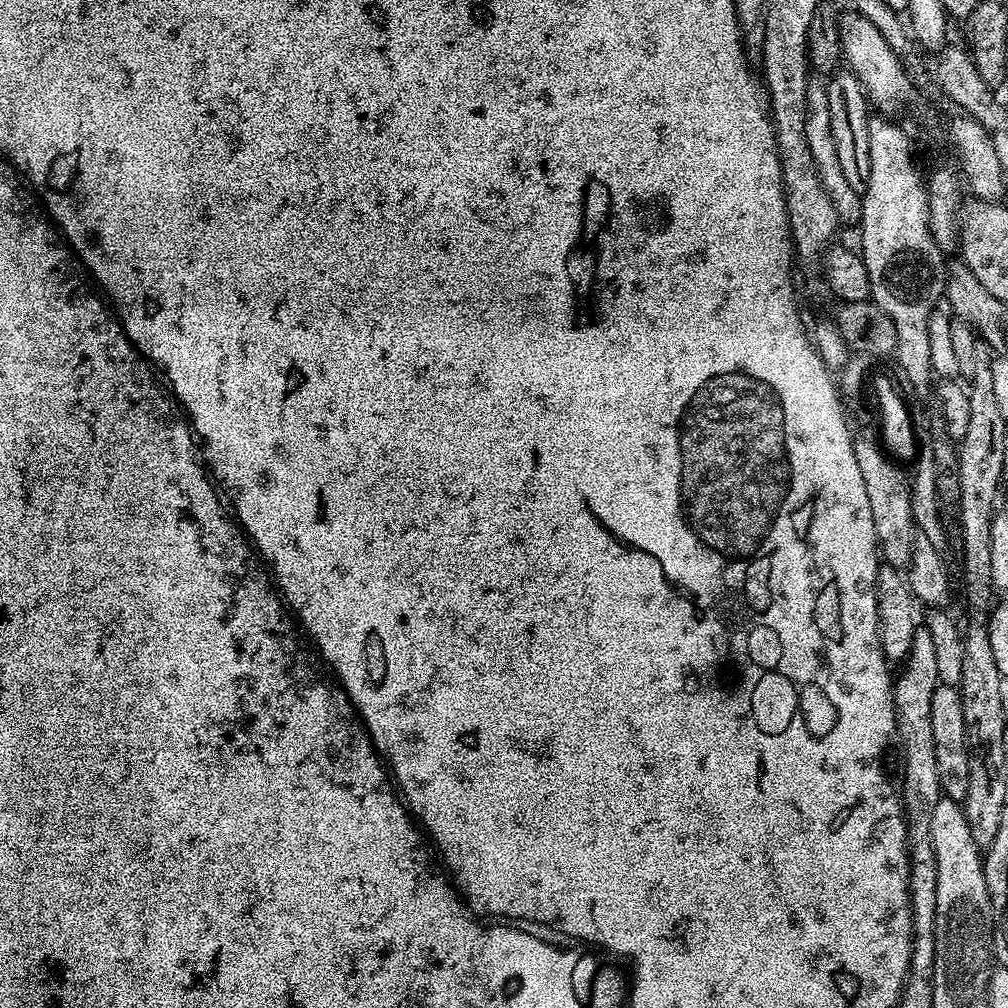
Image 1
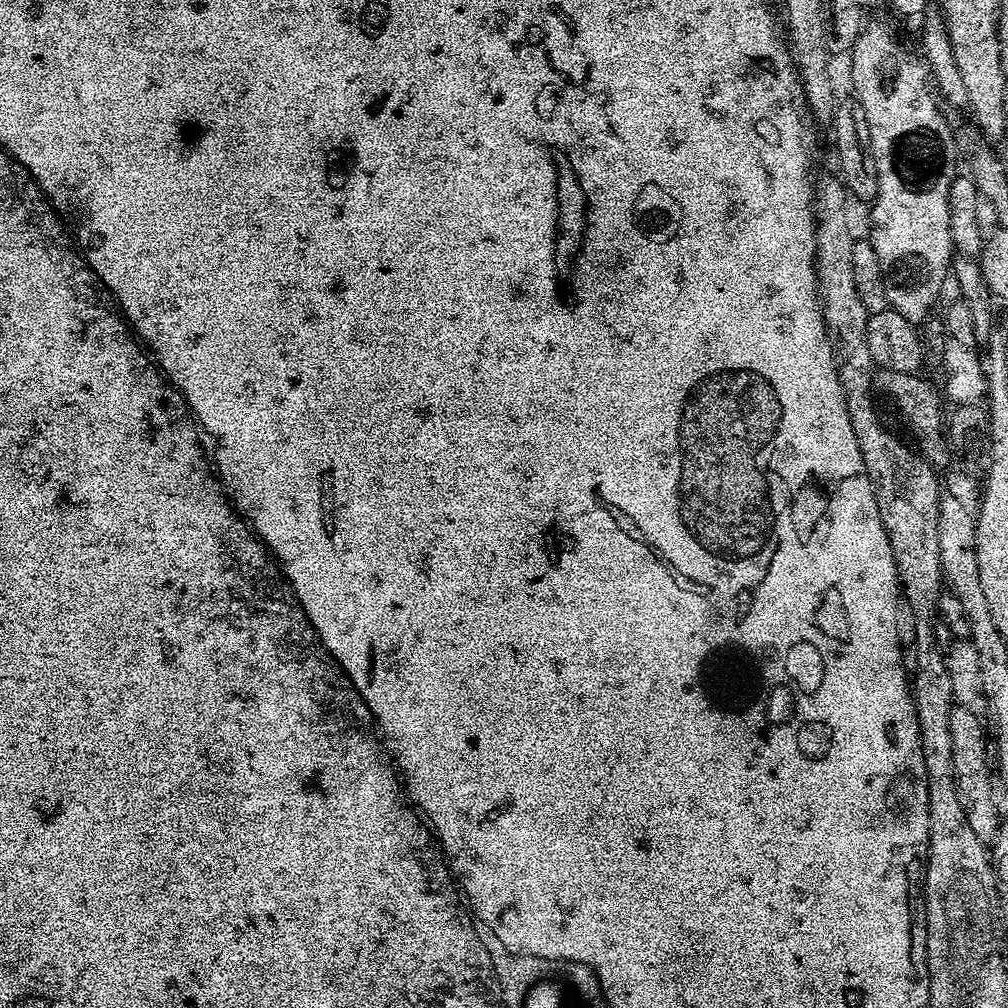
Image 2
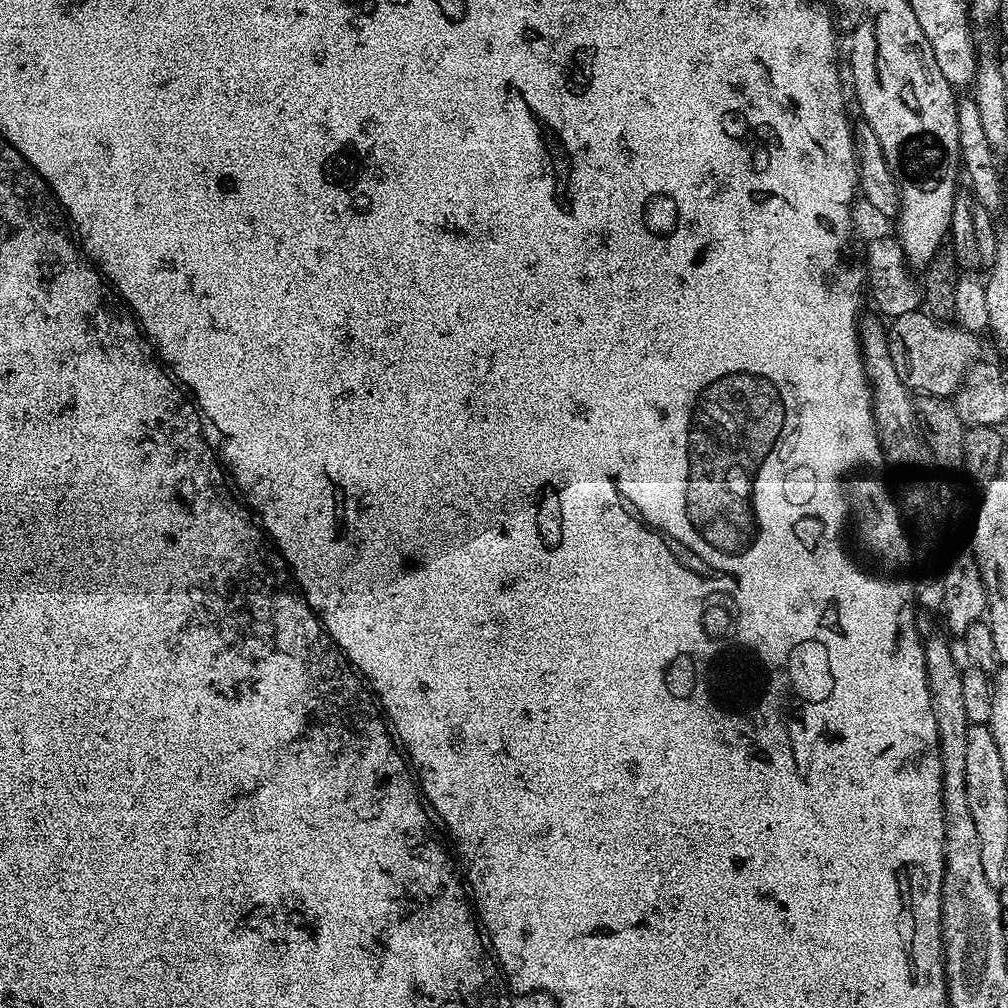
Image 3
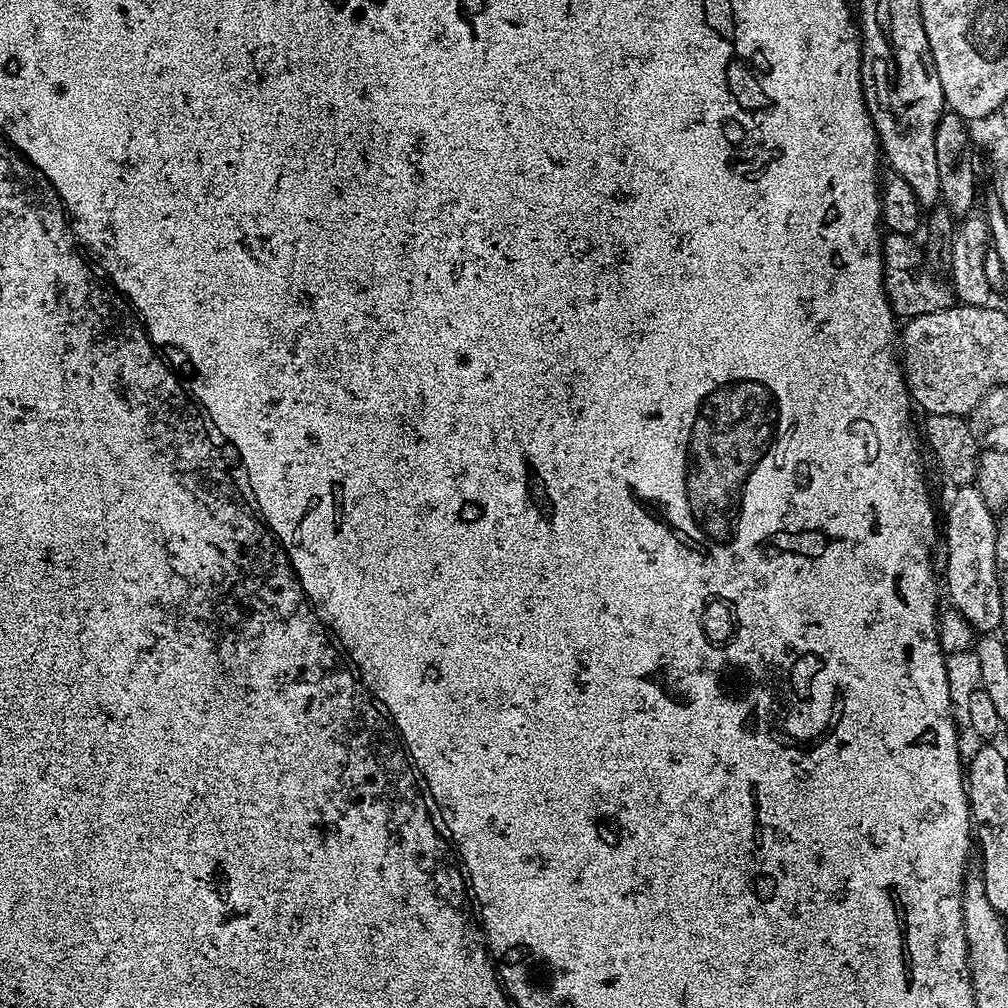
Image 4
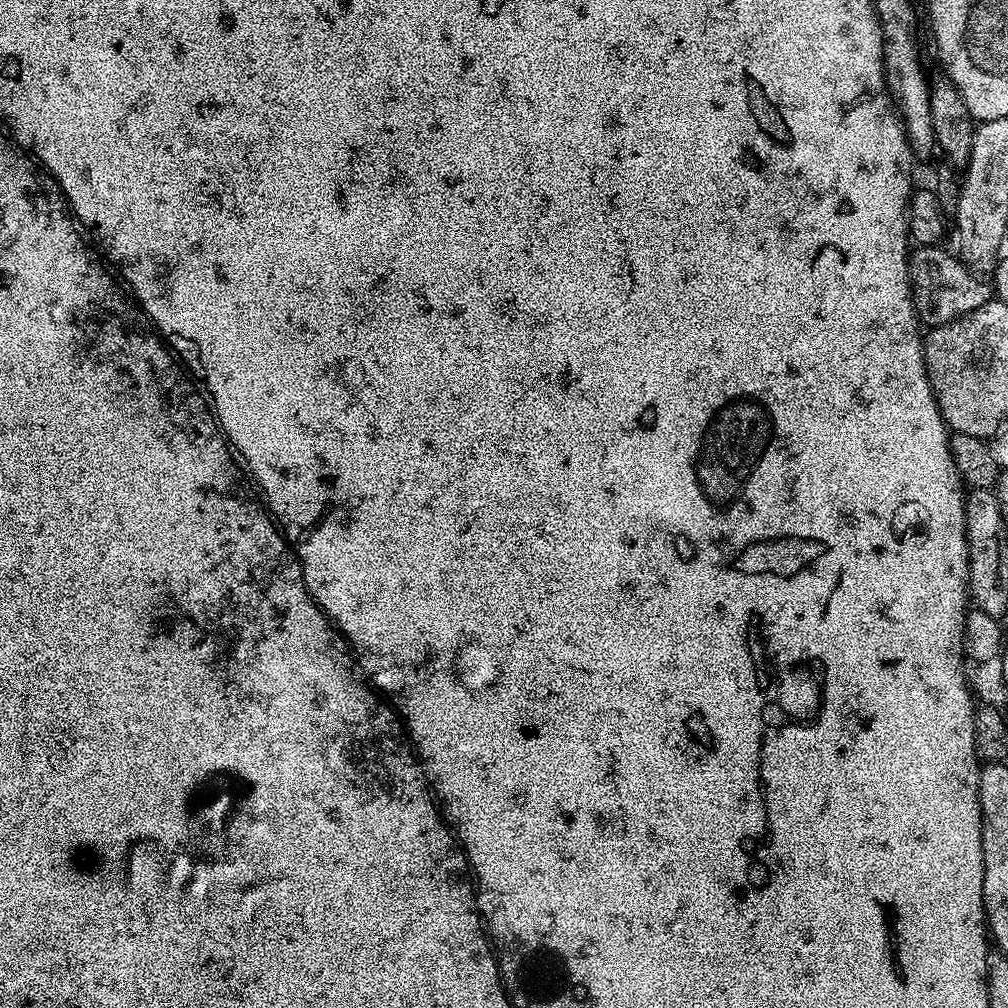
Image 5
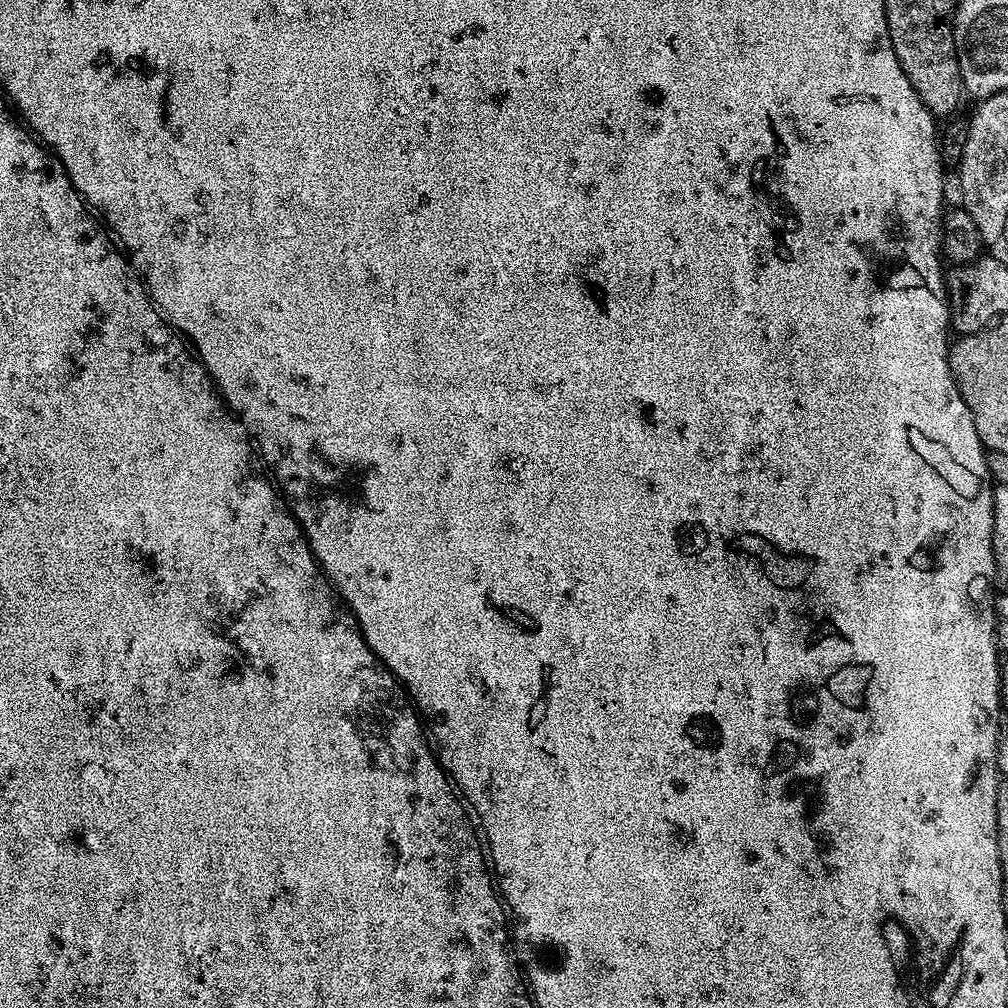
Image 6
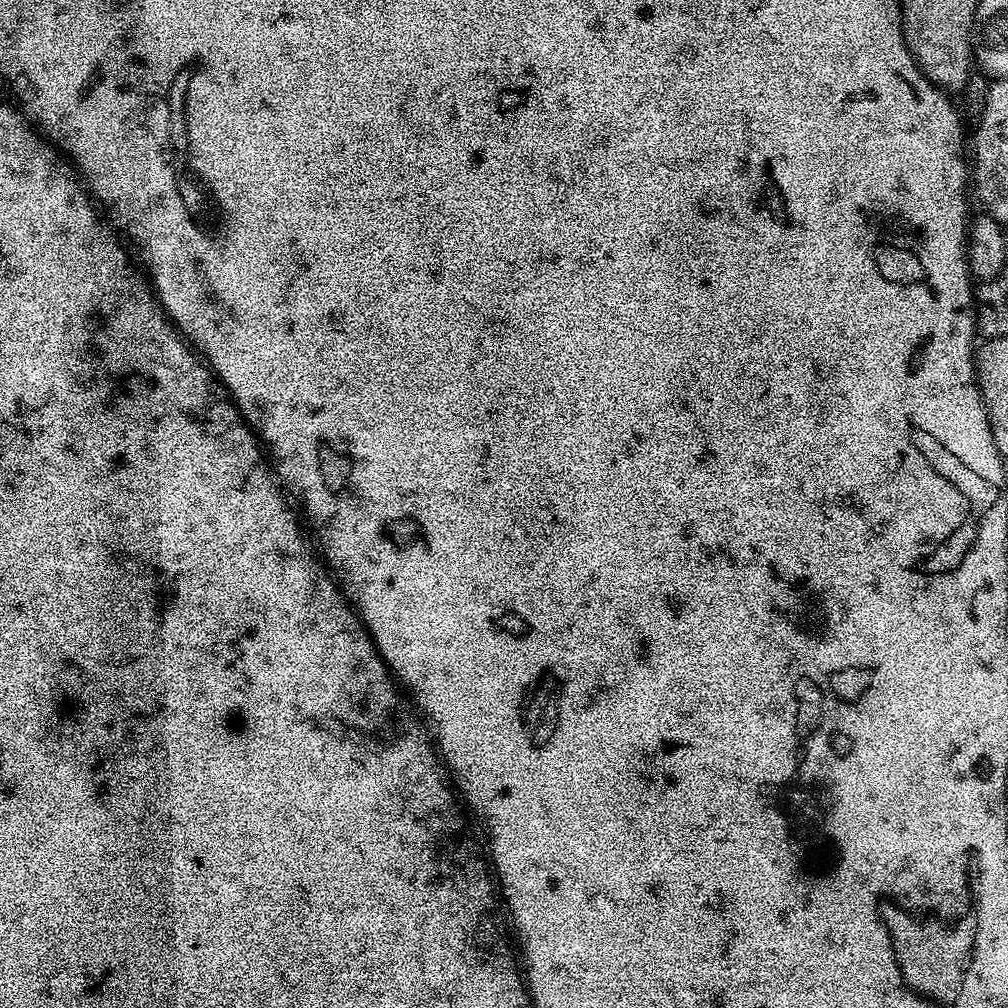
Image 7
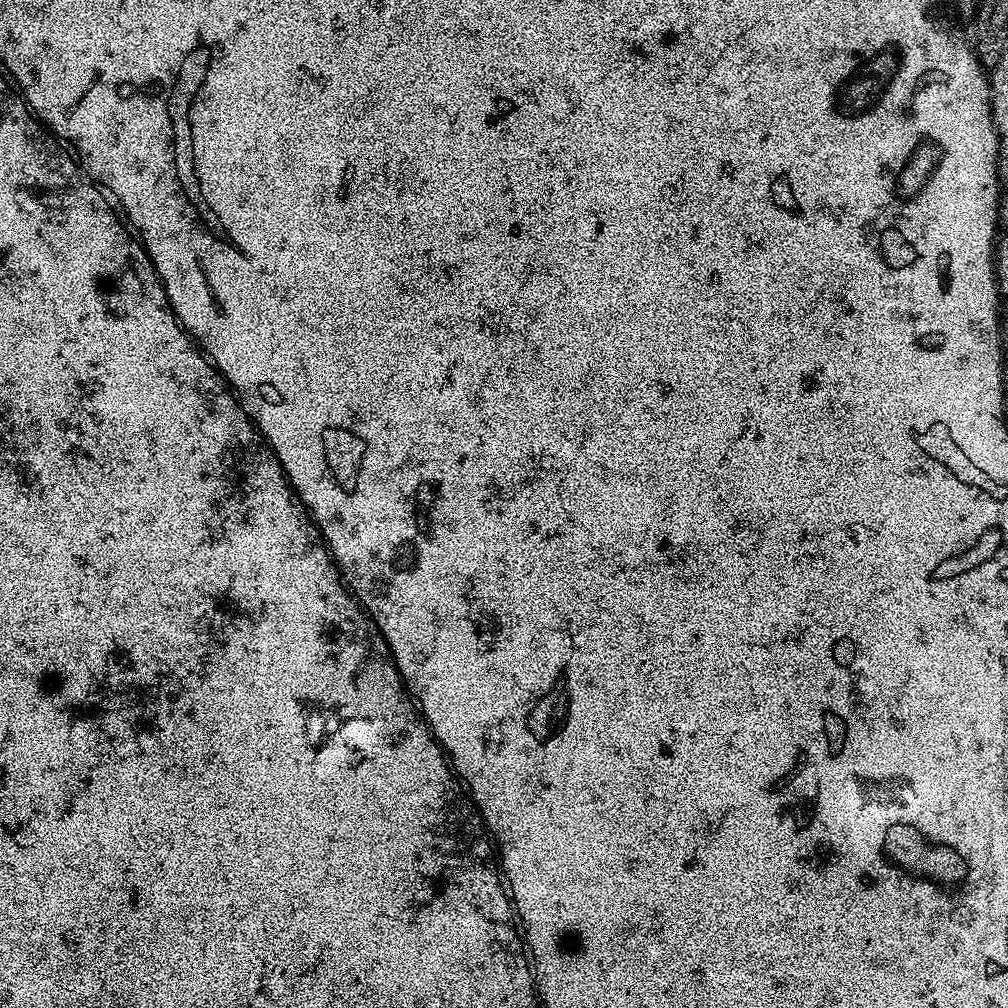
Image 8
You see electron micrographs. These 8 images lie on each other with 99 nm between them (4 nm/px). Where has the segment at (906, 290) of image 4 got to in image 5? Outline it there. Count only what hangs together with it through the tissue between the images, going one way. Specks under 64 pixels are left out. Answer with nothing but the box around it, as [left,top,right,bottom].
[910,246,994,326]

